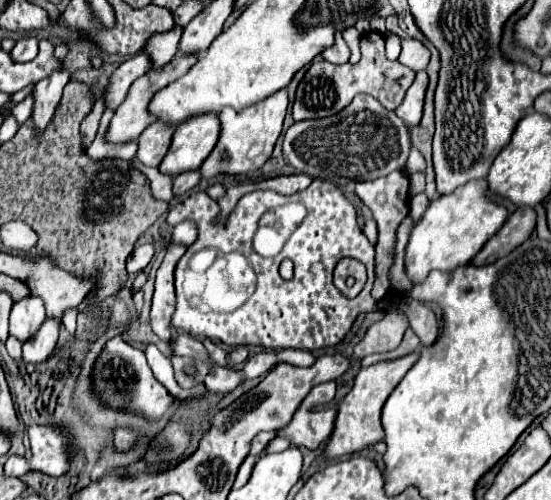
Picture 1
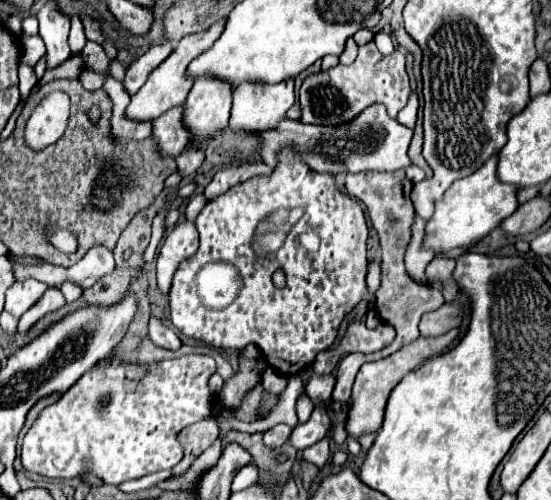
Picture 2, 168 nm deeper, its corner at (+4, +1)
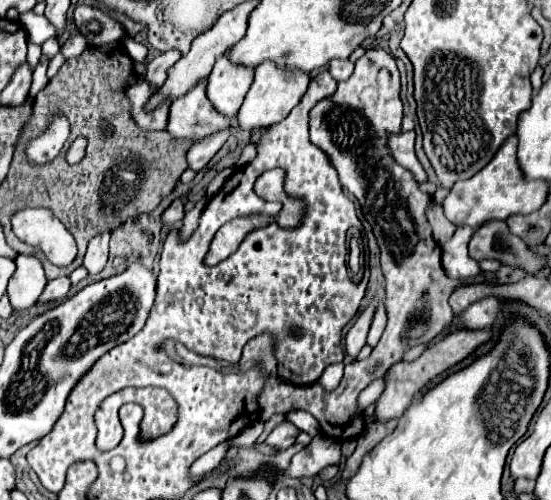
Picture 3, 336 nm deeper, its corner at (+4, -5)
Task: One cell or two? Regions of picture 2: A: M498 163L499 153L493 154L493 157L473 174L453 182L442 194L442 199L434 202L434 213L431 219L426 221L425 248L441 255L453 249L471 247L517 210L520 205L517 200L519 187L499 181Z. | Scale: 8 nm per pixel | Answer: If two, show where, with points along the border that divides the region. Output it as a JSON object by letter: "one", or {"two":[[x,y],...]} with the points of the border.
{"A":"one"}

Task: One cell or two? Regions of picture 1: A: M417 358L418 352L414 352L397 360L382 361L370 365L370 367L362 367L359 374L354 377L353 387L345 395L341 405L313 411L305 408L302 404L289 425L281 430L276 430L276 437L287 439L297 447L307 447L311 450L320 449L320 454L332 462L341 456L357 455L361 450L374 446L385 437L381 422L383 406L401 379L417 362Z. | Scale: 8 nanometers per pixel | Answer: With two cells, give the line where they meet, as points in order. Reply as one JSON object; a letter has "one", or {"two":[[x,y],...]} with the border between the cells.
{"A":{"two":[[335,407],[335,416],[330,435],[320,449]]}}

